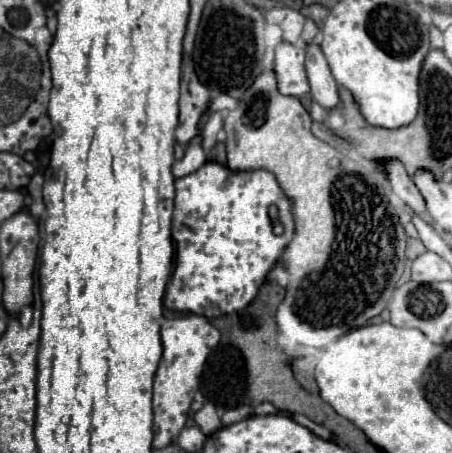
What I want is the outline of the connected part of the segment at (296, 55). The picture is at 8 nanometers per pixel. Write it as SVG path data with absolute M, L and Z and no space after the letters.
M280 42L274 48L274 54L276 56L272 70L278 80L278 90L284 96L296 96L296 98L306 94L310 88L304 70L304 48L294 46L290 42Z

